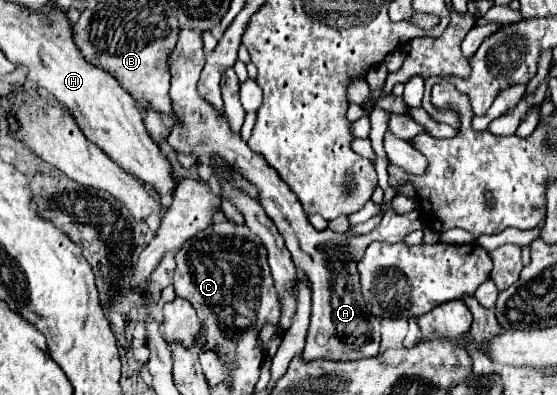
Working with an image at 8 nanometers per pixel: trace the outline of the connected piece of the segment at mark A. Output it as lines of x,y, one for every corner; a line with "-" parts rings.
181,29
179,41
175,51
171,53
171,99
173,109
179,115
179,121
173,125
173,131
169,135
169,145
175,151
181,153
195,153
201,157
203,163
209,161
209,155
223,157
229,165
235,167
245,179
249,179
253,185
259,187
261,205
265,213
273,219
279,233
285,237
285,245
295,261
297,269
303,269
303,273
311,281
313,289
313,311
311,311
311,325
307,331
307,343
303,351
303,359
333,359
333,361
345,361
345,359
361,359
361,357
375,357
379,355
379,317
371,315
367,309
367,303
363,301
363,295
359,293
359,271
357,263
359,257
363,257
367,245
371,241
387,241
397,243
403,241
407,233
413,229
425,229
425,223
421,219
419,211
399,215
391,207
387,209
387,215
383,215
383,221
367,235
353,235
349,231
335,233
331,229
315,231
309,219
305,217
299,199
295,193
279,181
277,173
267,165
267,161
253,153
247,143
241,139
239,133
231,133
231,127
227,125
227,117
221,113
215,113
203,97
197,93
197,81
205,65
205,53
203,53
203,41
201,35
189,29

